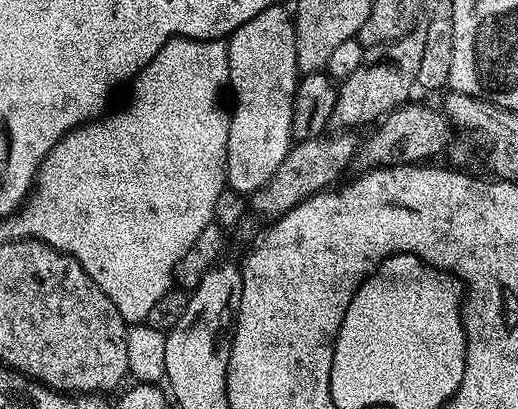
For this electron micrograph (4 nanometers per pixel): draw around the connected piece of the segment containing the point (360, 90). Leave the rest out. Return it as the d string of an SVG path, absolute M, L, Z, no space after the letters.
M418 23L411 32L386 45L366 48L363 63L337 87L332 128L337 131L357 131L360 125L372 126L386 117L391 110L410 100L409 92L417 85L419 62L427 44L427 24Z

